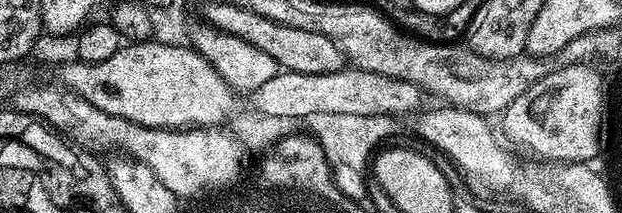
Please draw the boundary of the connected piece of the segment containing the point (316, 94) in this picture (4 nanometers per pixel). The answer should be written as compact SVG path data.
M345 68L329 74L303 74L293 70L284 70L274 76L274 80L266 80L262 88L251 91L250 98L256 101L256 106L268 118L298 118L305 120L316 112L336 112L343 115L378 116L379 114L410 114L419 111L422 91L419 86L406 80L398 80L390 76L382 76L378 72L362 72Z

